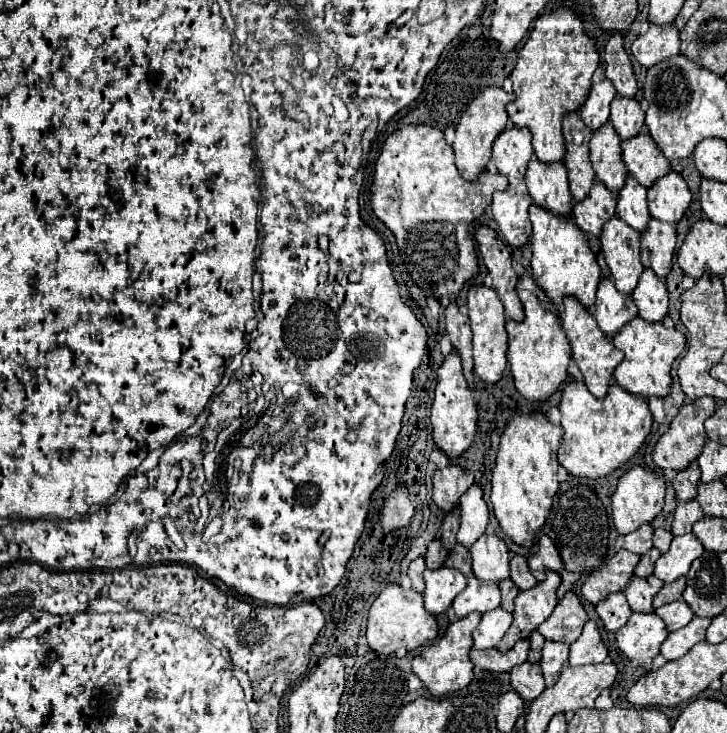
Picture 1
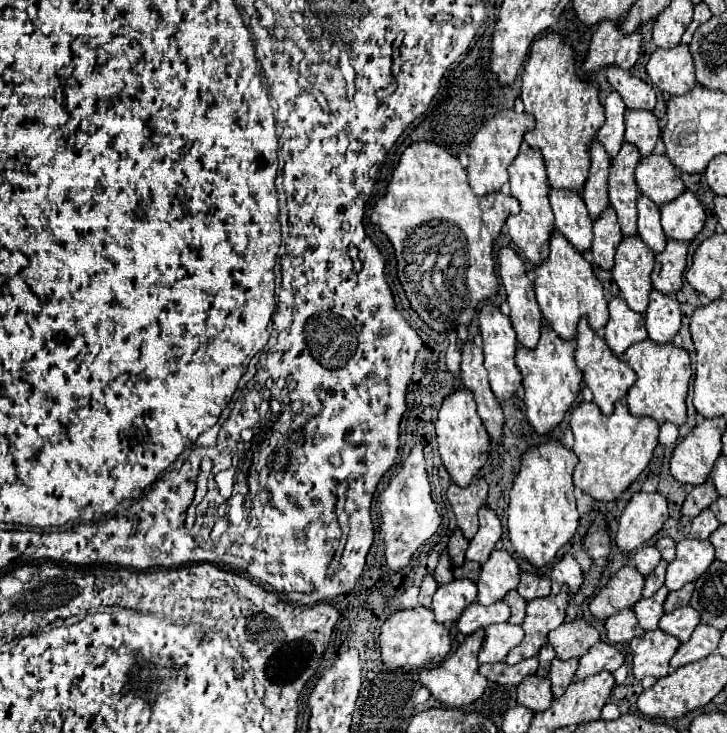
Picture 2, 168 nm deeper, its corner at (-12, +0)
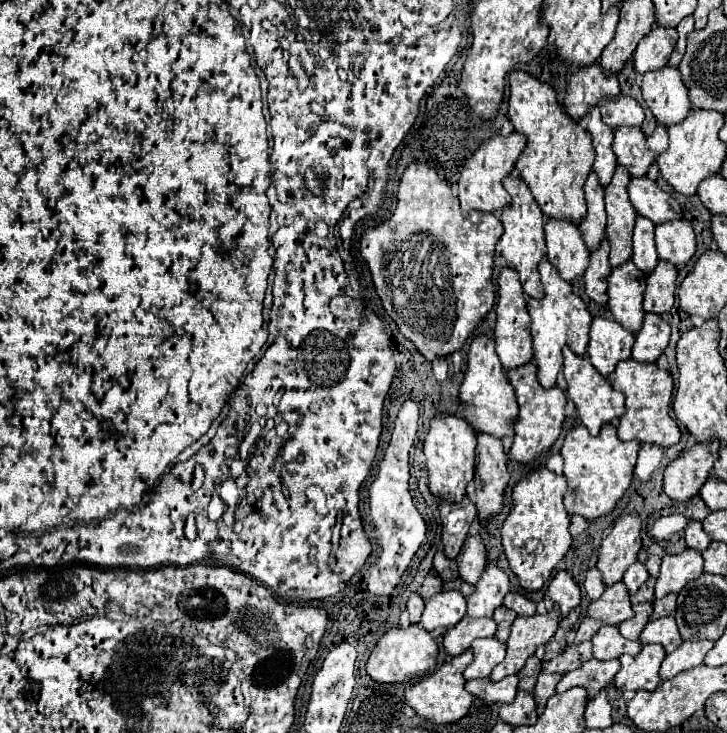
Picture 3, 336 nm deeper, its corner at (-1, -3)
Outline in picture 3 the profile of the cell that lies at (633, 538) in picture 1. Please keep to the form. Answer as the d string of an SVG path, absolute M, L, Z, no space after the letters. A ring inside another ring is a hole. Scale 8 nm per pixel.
M635 562L635 564L631 564L631 566L627 568L627 572L625 572L625 576L623 576L623 582L625 582L629 594L635 594L637 588L639 588L647 578L649 578L649 572L645 570L645 566L643 566L641 562Z

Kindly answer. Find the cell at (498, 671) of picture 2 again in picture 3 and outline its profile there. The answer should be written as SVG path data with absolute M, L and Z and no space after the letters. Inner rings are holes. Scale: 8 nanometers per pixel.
M517 674L505 676L499 682L493 682L491 678L479 678L479 680L467 680L465 688L469 694L485 700L487 704L491 702L511 702L517 692L519 678Z

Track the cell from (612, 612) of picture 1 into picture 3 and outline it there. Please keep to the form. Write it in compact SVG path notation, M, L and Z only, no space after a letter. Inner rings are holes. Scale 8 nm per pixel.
M605 626L601 628L593 638L593 658L597 660L609 660L609 658L619 658L621 654L631 654L635 656L641 652L641 644L621 638L621 632L615 626Z

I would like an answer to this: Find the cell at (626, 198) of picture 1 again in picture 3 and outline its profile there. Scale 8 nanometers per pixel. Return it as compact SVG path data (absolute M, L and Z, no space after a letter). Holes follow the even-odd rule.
M637 216L635 230L633 230L633 256L631 260L641 272L651 272L657 264L657 250L653 240L653 228L655 224L649 222L649 218Z

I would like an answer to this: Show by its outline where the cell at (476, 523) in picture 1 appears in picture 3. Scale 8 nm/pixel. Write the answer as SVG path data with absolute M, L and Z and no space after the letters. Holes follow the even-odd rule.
M479 534L467 536L461 554L457 556L457 564L459 564L459 576L463 580L467 580L469 584L475 584L479 580L487 564L487 550Z

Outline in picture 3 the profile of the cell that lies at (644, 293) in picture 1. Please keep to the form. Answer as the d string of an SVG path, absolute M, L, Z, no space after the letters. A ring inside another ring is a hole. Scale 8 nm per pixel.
M645 314L641 330L635 334L633 360L637 362L655 362L669 344L671 328L659 314Z

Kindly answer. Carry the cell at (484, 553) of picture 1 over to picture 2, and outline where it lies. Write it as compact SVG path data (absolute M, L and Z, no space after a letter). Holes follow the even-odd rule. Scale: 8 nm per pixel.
M496 549L490 559L482 565L480 579L478 579L478 603L492 605L502 601L504 595L516 589L520 583L518 563L504 551Z

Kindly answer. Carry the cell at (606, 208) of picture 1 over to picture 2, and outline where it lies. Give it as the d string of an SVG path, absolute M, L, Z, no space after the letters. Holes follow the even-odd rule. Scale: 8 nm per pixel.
M608 207L596 221L594 221L594 241L592 241L592 261L600 269L614 267L614 253L622 241L620 225L612 207Z

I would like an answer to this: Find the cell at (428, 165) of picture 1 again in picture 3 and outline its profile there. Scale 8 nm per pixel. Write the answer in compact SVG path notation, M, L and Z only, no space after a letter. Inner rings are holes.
M409 162L401 180L399 180L399 188L397 188L397 204L395 204L395 210L391 214L391 218L387 218L385 222L381 222L379 226L375 228L367 228L363 232L363 238L361 238L361 256L367 260L369 264L369 270L371 270L371 276L373 276L373 284L377 288L377 294L381 296L381 302L383 302L383 308L385 312L397 322L401 334L405 338L409 338L415 348L427 358L427 360L433 360L435 356L449 356L453 354L455 350L459 350L463 346L463 342L467 340L467 336L477 328L477 324L485 318L485 314L493 308L495 304L495 288L493 288L493 280L491 280L491 272L493 272L493 254L495 254L495 242L501 238L503 234L503 224L501 220L497 218L497 214L493 212L479 212L479 210L471 210L467 216L461 214L459 210L459 200L455 198L455 194L451 192L451 186L427 164L423 162Z

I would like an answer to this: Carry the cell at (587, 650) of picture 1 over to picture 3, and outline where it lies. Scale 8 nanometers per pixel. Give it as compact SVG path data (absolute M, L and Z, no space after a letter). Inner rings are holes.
M591 658L583 662L577 670L563 674L561 682L557 684L557 692L565 692L573 686L585 686L589 690L589 696L595 696L601 688L605 688L613 676L619 672L619 660L597 660Z

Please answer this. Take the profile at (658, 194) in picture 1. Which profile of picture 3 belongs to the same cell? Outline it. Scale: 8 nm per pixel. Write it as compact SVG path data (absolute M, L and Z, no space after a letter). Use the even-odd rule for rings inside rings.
M679 218L677 222L661 222L655 226L657 254L661 260L669 260L677 268L689 262L695 254L695 232L689 220Z

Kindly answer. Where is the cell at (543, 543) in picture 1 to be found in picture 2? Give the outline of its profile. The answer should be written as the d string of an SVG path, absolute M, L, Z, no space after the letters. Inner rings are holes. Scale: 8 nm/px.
M564 555L562 561L554 565L554 569L550 573L550 579L556 581L558 585L566 585L570 589L570 593L576 593L580 589L580 585L584 583L582 569L572 555Z

